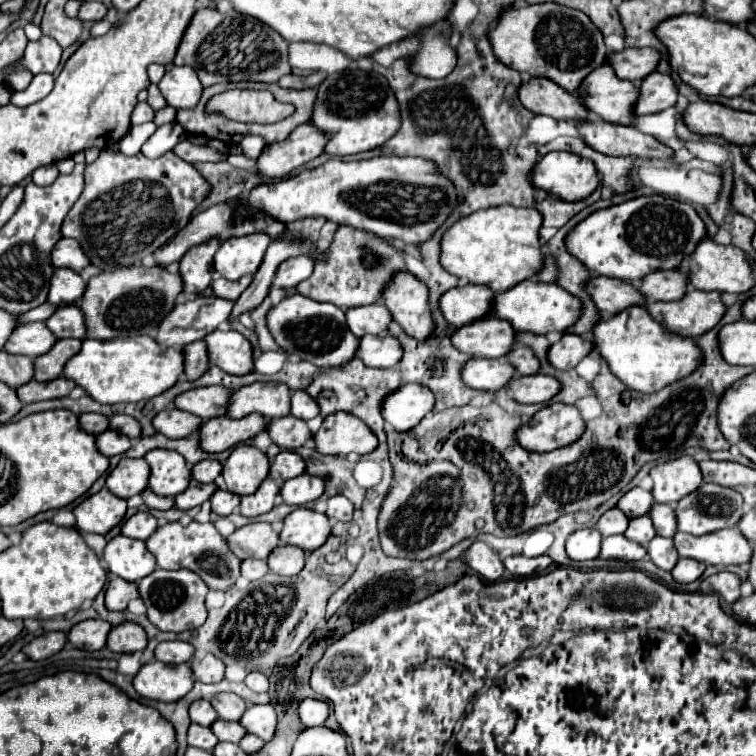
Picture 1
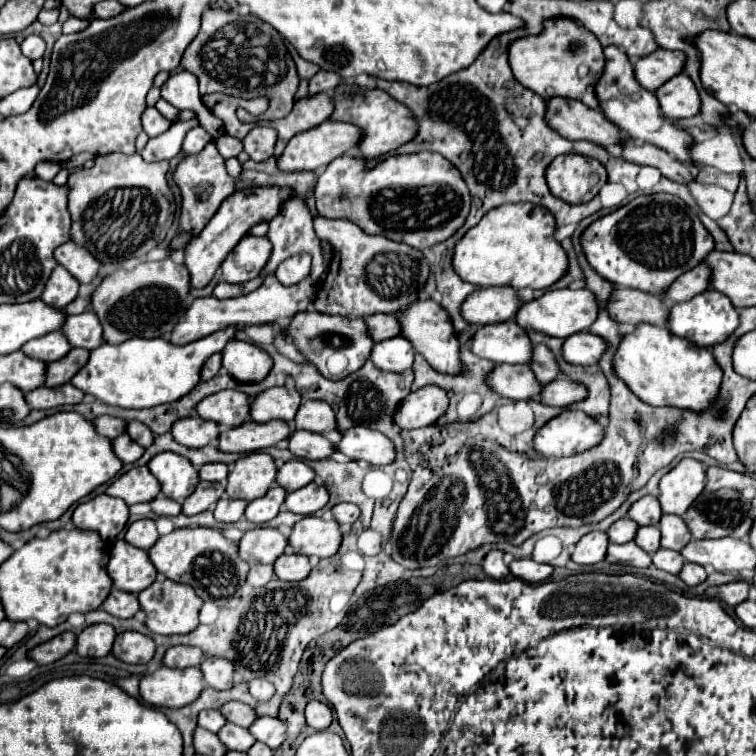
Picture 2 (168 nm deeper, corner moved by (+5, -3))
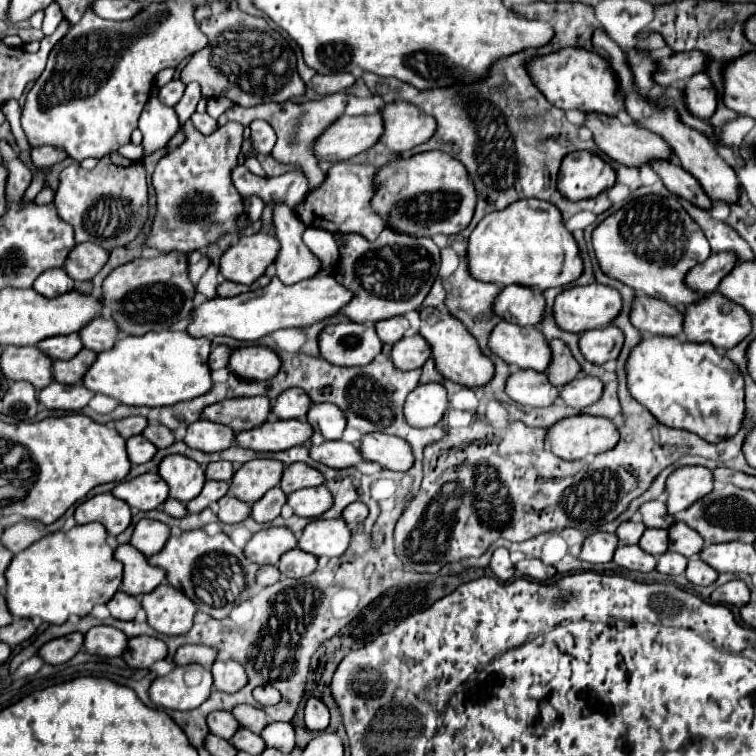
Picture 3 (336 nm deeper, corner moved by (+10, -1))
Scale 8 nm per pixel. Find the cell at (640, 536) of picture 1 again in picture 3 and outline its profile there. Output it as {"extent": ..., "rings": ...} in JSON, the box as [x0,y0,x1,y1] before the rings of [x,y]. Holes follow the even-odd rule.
{"extent":[640,528,670,556],"rings":[[[648,528],[640,540],[640,548],[646,550],[652,556],[660,556],[668,550],[670,538],[668,538],[668,530],[656,530],[656,528]]]}

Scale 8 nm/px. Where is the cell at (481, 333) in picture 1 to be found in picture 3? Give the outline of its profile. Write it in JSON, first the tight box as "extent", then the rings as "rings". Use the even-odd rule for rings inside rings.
{"extent":[490,322,552,372],"rings":[[[500,322],[490,336],[490,348],[514,368],[530,368],[546,372],[552,360],[552,350],[540,326],[518,326]]]}

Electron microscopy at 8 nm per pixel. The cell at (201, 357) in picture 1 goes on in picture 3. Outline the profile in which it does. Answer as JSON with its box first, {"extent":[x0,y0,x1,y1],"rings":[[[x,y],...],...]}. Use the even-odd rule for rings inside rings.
{"extent":[208,346,232,370],"rings":[[[216,346],[214,350],[212,350],[212,354],[210,354],[210,360],[208,360],[208,364],[210,364],[210,368],[212,370],[218,370],[218,368],[226,368],[228,366],[228,360],[230,360],[230,354],[232,354],[232,348],[230,346]]]}

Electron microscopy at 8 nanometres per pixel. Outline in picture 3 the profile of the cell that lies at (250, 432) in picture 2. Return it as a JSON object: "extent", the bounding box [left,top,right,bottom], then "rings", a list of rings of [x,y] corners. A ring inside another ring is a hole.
{"extent":[236,420,314,452],"rings":[[[268,420],[260,428],[252,428],[236,436],[236,444],[256,452],[280,452],[302,446],[312,438],[314,430],[300,420]]]}

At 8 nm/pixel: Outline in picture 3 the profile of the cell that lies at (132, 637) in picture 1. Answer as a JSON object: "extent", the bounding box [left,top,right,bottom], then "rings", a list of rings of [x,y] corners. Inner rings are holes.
{"extent":[122,636,168,668],"rings":[[[136,636],[128,640],[128,648],[122,658],[132,668],[150,668],[154,662],[164,660],[166,654],[168,654],[168,648],[162,640],[152,636]]]}

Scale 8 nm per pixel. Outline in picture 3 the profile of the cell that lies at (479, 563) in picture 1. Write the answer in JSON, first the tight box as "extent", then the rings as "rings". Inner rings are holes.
{"extent":[490,548,516,582],"rings":[[[498,548],[492,556],[492,562],[490,562],[490,568],[492,572],[502,580],[502,582],[508,582],[514,574],[516,574],[516,568],[510,560],[510,552],[506,548]]]}

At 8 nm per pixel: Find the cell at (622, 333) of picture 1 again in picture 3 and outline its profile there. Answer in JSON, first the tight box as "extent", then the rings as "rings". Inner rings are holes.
{"extent":[626,336,746,442],"rings":[[[670,336],[644,338],[626,362],[628,390],[660,424],[680,428],[706,442],[734,438],[746,418],[744,378],[740,368],[704,342],[688,342]]]}

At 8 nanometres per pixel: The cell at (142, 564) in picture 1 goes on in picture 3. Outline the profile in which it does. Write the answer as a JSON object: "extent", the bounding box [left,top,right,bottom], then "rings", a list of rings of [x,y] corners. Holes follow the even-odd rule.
{"extent":[114,544,166,596],"rings":[[[122,544],[116,548],[114,558],[124,564],[124,592],[132,596],[142,596],[158,588],[166,580],[166,570],[152,566],[142,552],[138,552],[130,544]]]}

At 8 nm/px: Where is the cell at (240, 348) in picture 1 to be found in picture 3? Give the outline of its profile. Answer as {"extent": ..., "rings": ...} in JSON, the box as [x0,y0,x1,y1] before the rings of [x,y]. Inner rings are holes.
{"extent":[228,346,282,382],"rings":[[[246,346],[232,352],[228,368],[242,380],[262,382],[276,376],[282,368],[282,362],[280,362],[280,356],[272,348]]]}

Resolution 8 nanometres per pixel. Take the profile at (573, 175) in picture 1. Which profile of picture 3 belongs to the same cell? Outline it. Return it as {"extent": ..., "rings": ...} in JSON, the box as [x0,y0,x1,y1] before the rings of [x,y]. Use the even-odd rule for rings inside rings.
{"extent":[558,152,616,200],"rings":[[[572,152],[562,160],[558,190],[568,200],[594,198],[616,184],[614,168],[592,152]]]}

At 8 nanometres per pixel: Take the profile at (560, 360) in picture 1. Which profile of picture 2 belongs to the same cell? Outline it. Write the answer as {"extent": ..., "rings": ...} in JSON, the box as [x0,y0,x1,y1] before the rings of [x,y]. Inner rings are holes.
{"extent":[561,332,605,364],"rings":[[[577,332],[563,342],[561,352],[569,364],[597,364],[605,352],[605,340],[591,332]]]}

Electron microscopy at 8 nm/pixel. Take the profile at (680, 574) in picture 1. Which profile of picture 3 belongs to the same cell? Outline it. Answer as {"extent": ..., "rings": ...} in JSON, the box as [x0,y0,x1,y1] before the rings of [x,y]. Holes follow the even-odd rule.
{"extent":[686,558,718,586],"rings":[[[690,558],[688,568],[686,568],[686,578],[698,586],[710,586],[712,582],[716,582],[718,572],[712,566],[708,566],[704,560]]]}

